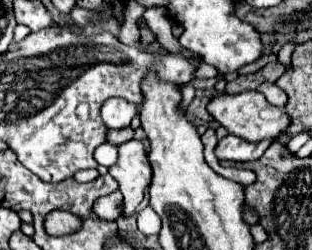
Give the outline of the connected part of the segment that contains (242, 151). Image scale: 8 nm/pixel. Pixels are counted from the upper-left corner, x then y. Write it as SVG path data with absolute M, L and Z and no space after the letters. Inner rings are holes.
M227 135L219 141L217 149L215 149L215 155L219 159L229 159L229 161L255 161L259 159L265 149L271 145L271 139L267 141L259 141L259 143L251 143L251 141L245 141L245 139L239 139L235 135Z

